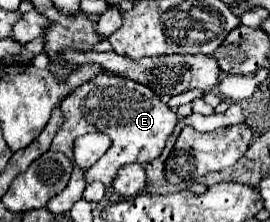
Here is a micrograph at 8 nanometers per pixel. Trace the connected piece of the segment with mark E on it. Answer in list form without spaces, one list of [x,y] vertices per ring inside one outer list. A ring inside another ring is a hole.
[[[98,74],[90,82],[84,82],[74,92],[70,92],[60,102],[60,110],[62,110],[64,122],[58,128],[50,150],[64,152],[70,160],[74,160],[72,146],[80,134],[102,132],[112,138],[112,146],[108,148],[108,152],[94,166],[84,170],[86,184],[100,182],[106,186],[106,194],[112,194],[114,178],[122,166],[134,164],[134,162],[148,164],[148,162],[156,160],[162,154],[166,140],[170,138],[170,134],[178,122],[178,114],[172,112],[154,94],[154,90],[150,90],[148,86],[144,86],[140,82],[120,78],[120,76],[106,76],[106,74]]]

